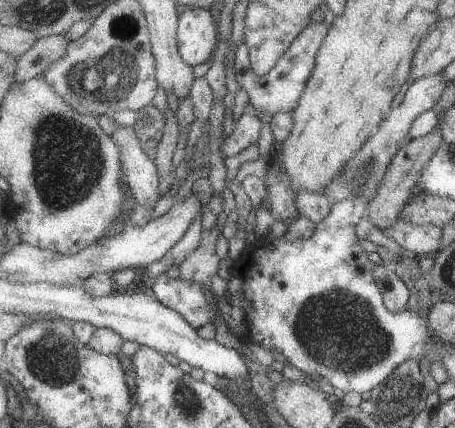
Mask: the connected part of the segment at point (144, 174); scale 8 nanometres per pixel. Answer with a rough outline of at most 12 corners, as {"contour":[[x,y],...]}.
{"contour":[[117,126],[127,181],[143,208],[163,197],[158,163],[136,126]]}

